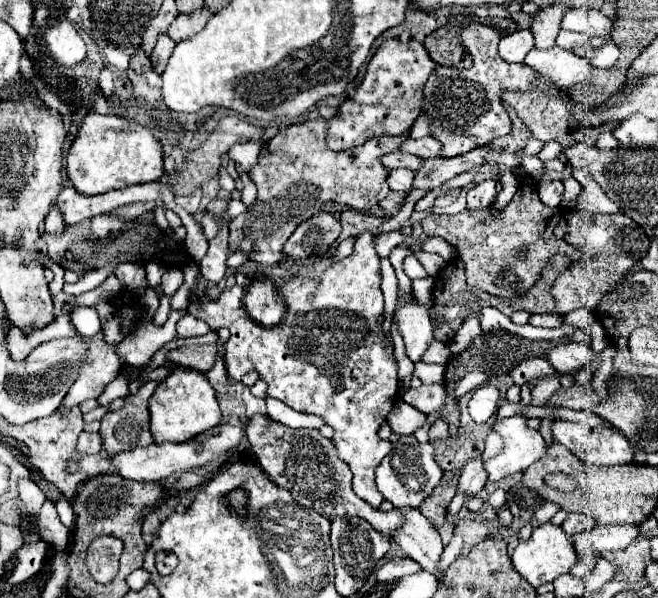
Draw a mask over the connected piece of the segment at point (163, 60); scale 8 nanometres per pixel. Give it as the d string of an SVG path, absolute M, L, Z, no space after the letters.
M160 35L158 37L158 43L156 43L156 47L154 47L154 51L150 53L150 61L152 61L152 71L156 71L158 75L164 71L164 67L166 67L166 63L168 63L168 59L170 59L170 55L172 55L172 51L174 51L174 47L176 47L176 43L168 37L168 35Z

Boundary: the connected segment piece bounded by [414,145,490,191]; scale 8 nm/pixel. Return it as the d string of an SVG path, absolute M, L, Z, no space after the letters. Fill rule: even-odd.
M478 147L474 151L468 151L466 155L456 155L452 159L426 159L424 167L420 171L416 171L416 177L414 177L414 187L420 187L424 191L432 191L436 187L440 187L442 183L446 183L448 179L460 175L460 173L466 173L466 171L472 171L474 167L478 165L484 165L486 163L486 157L484 153L488 151L490 147Z

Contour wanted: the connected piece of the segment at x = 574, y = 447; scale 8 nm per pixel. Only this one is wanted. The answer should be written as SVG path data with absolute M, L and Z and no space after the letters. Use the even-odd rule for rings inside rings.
M552 421L554 441L570 449L588 465L628 465L634 461L634 451L628 439L604 427L584 427L574 421Z

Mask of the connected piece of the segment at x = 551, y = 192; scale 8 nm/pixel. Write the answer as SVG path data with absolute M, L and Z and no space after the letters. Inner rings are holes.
M540 181L538 183L538 197L546 207L558 207L562 201L562 181Z

